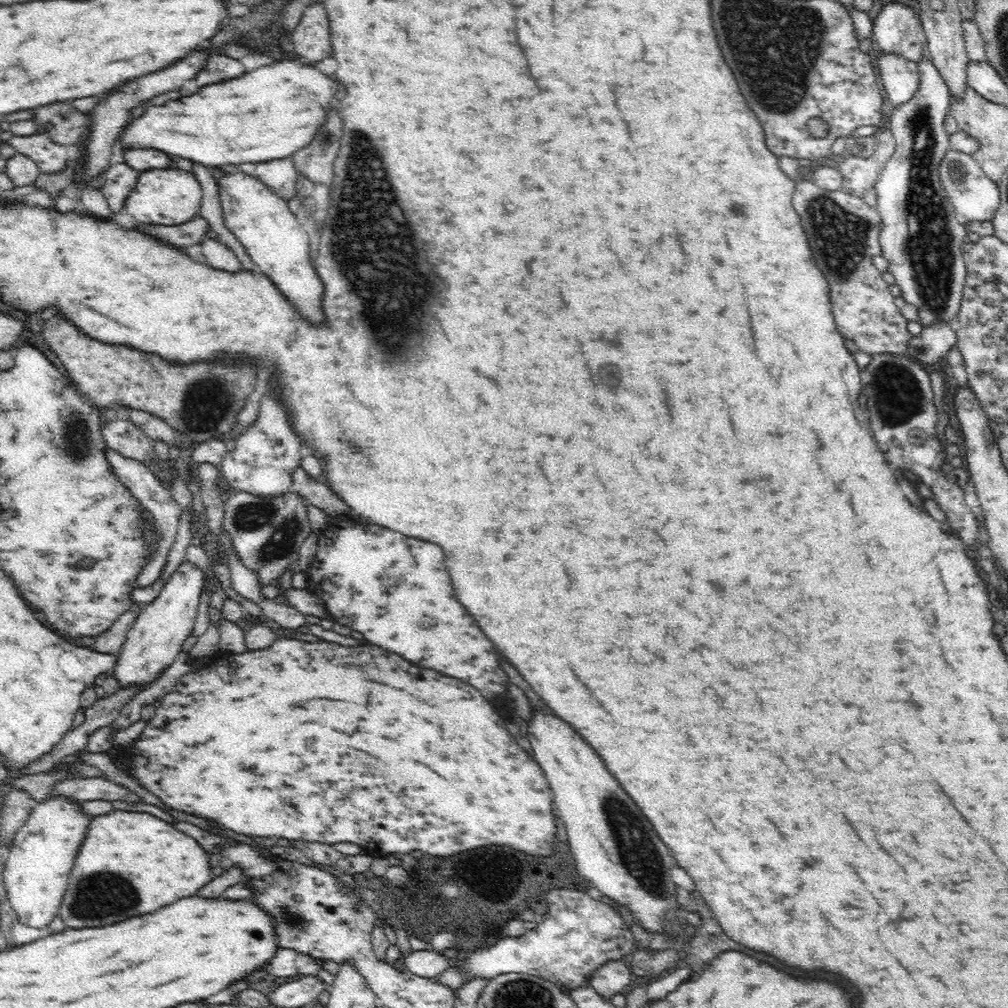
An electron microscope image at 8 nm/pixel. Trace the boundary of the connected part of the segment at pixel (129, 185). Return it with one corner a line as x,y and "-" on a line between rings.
124,162
110,164
104,175
104,184
100,188
102,196
113,213
118,213
120,208
124,209
123,198
134,188
139,172

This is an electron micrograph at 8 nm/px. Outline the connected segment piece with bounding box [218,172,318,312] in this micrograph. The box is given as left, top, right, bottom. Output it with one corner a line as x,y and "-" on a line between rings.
228,174
220,182
220,200
224,208
226,226
244,246
250,258
290,296
290,300
298,300
306,312
314,308
314,300
318,300
318,280
314,280
314,272
310,272
310,264
306,264
306,256
310,254
310,238
308,233
290,212
287,200
274,194
259,178
249,174

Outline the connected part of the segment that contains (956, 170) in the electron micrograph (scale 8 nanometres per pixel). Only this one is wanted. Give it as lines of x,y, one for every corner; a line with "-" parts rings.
950,148
940,162
938,173
950,204
958,214
966,217
968,222
991,221
994,218
1001,203
999,188
972,156

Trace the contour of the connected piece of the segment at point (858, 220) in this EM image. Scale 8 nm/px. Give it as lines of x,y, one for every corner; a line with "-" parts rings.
800,180
794,186
793,208
802,218
814,260
828,278
832,316
840,334
868,354
906,354
913,338
906,329
908,319
898,311
889,284
872,261
874,256
882,255
882,221
877,208
870,208
864,199
843,189
832,192
804,182

